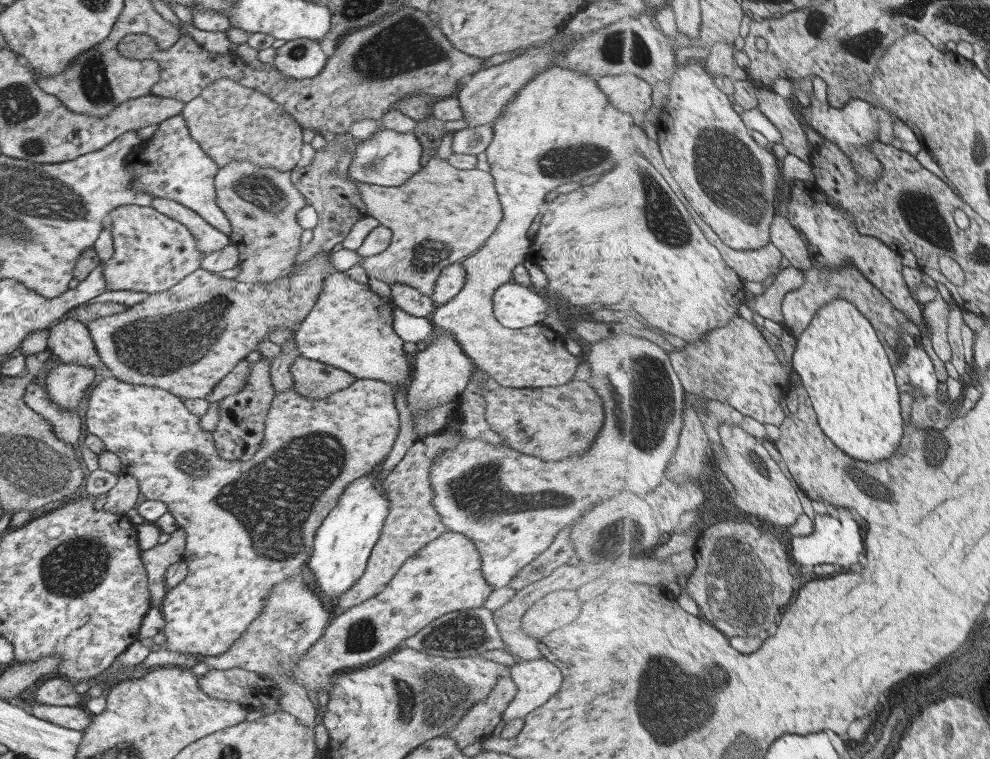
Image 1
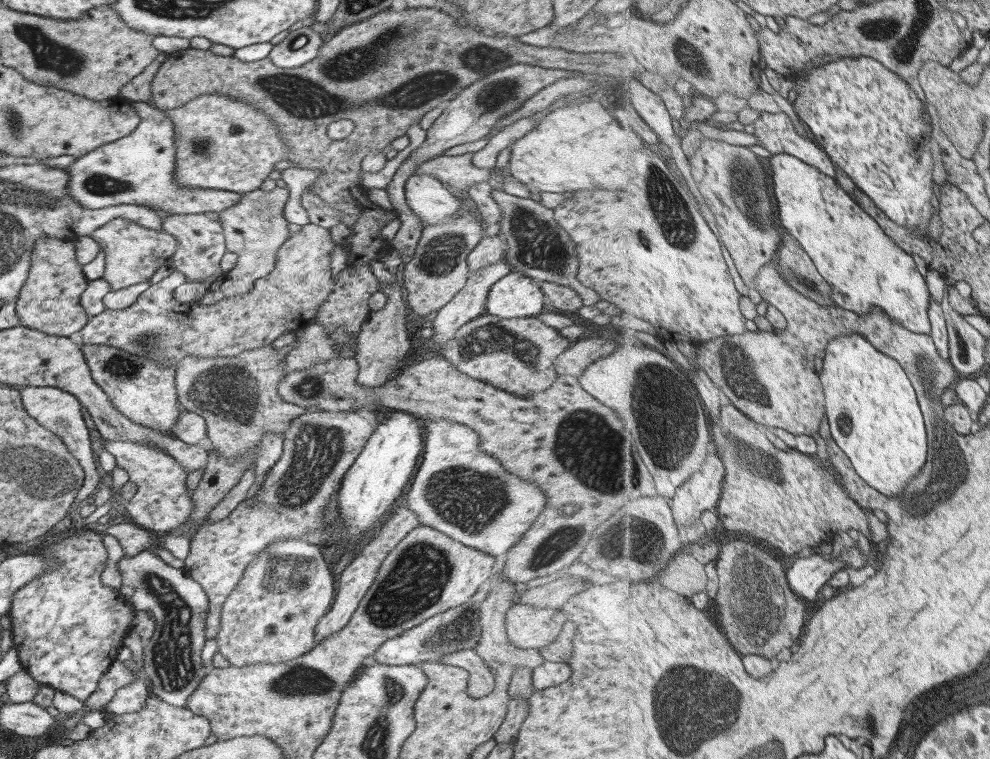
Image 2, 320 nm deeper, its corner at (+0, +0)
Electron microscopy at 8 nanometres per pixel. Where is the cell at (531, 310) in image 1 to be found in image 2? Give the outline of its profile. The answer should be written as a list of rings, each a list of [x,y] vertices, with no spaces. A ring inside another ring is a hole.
[[[511,269],[511,272],[491,285],[484,309],[490,316],[522,320],[524,317],[537,317],[544,302],[538,284]]]

